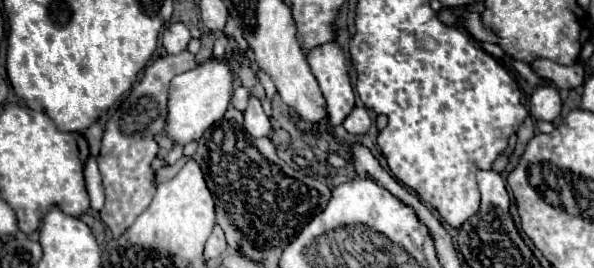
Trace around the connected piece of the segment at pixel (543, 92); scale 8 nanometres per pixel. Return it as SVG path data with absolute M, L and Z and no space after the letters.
M542 83L530 97L530 115L542 121L554 121L560 115L562 99L554 85Z

